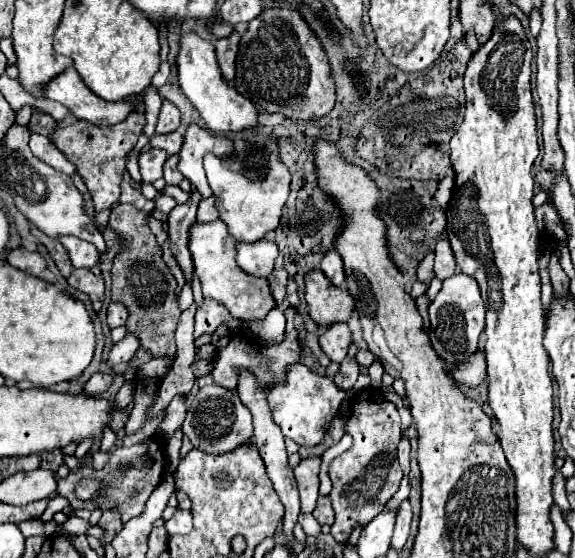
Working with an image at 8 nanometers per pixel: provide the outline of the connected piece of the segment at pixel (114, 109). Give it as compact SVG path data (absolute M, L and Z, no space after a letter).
M74 67L60 73L56 79L48 83L48 89L44 95L52 101L58 101L70 109L70 113L76 119L84 119L88 123L94 123L98 127L108 127L124 121L128 113L136 111L138 103L142 101L140 95L136 95L136 101L116 101L108 103L100 97L96 97L82 81L82 77L76 73Z

